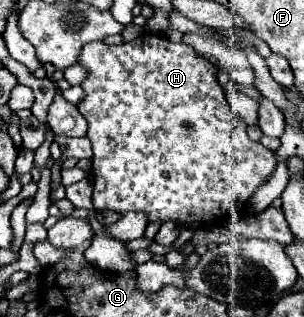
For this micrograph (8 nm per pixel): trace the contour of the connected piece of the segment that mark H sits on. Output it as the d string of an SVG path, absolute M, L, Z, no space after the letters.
M142 33L140 37L136 37L130 43L120 43L120 45L106 45L102 41L94 41L84 45L80 59L80 65L84 65L88 69L88 79L82 83L82 89L86 91L86 99L78 105L78 111L84 115L84 119L88 121L88 133L86 137L92 141L92 207L96 211L118 211L122 215L130 213L130 211L144 211L148 215L148 221L174 221L180 225L186 223L200 223L202 227L222 227L228 223L230 215L240 217L240 213L244 211L248 199L254 195L254 191L274 173L276 169L276 159L274 153L270 149L266 149L262 143L254 143L248 139L246 135L246 123L244 119L230 107L230 103L226 101L226 95L218 83L218 69L214 69L214 65L210 65L206 59L198 57L198 53L194 53L194 49L190 49L186 43L172 43L168 37L164 35L156 35L156 33Z

